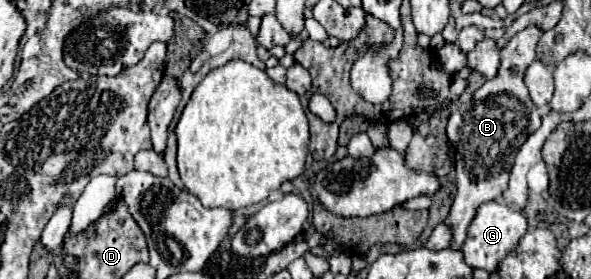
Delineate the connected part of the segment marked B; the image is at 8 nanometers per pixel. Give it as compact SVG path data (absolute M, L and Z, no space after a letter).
M528 26L522 32L518 32L500 50L502 64L496 78L488 80L482 88L478 88L472 100L456 108L448 120L448 140L456 150L454 168L458 186L452 210L446 218L446 222L450 222L454 230L450 248L460 250L478 206L502 196L502 192L508 186L512 156L516 156L516 150L530 136L528 132L530 118L532 122L540 122L540 112L534 106L534 102L530 102L528 88L524 86L524 72L536 60L536 46L542 32L544 30L538 26Z

